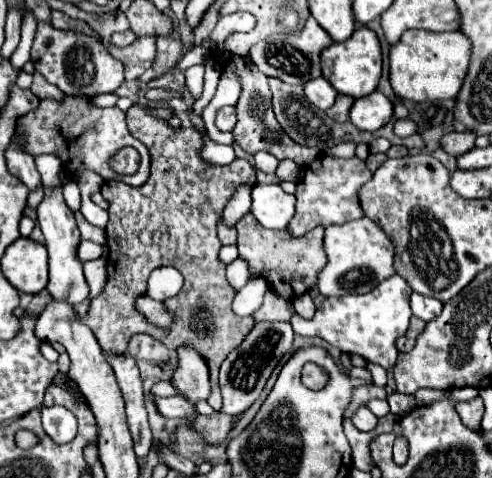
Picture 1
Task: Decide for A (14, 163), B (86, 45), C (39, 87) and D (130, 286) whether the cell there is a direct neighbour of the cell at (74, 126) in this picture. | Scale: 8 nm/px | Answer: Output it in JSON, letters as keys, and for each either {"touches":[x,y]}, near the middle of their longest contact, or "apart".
{"A":{"touches":[24,147]},"B":{"touches":[78,94]},"C":{"touches":[53,98]},"D":{"touches":[147,152]}}

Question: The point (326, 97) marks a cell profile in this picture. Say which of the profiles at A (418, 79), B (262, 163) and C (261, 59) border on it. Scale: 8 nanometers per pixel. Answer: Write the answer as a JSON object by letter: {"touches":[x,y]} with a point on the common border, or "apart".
{"A":"apart","B":"apart","C":{"touches":[311,79]}}

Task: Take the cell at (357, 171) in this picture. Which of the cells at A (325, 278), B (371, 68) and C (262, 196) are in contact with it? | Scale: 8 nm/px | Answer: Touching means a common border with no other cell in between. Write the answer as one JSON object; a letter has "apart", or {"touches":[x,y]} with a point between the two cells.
{"A":{"touches":[344,222]},"B":"apart","C":{"touches":[294,211]}}

